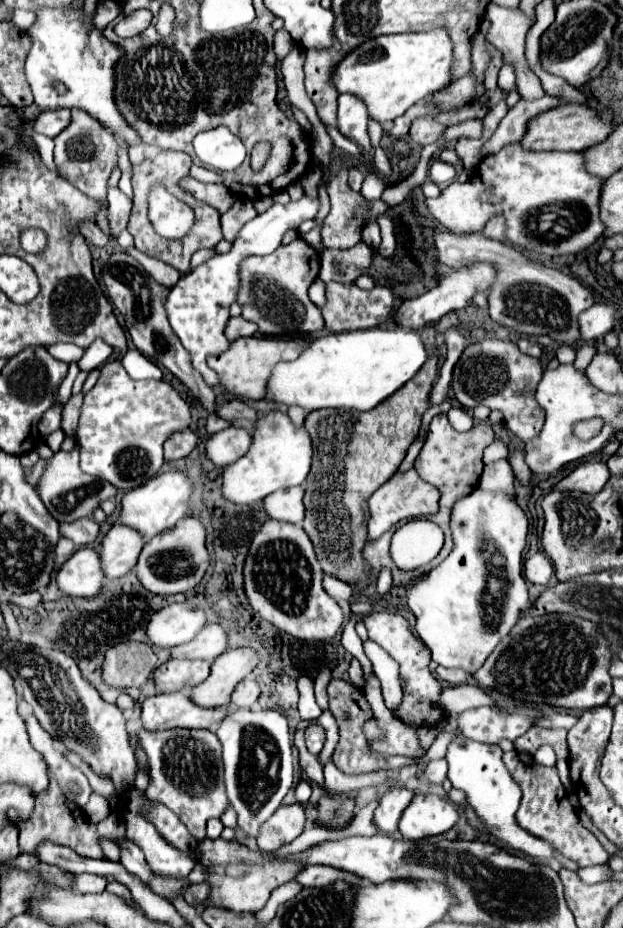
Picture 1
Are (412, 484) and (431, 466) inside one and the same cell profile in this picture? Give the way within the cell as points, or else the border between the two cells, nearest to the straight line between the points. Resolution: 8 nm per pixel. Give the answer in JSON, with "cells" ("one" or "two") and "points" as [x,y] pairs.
{"cells":"two","points":[[415,468],[418,475],[424,481],[437,487],[441,493],[439,511],[436,514],[425,517]]}

